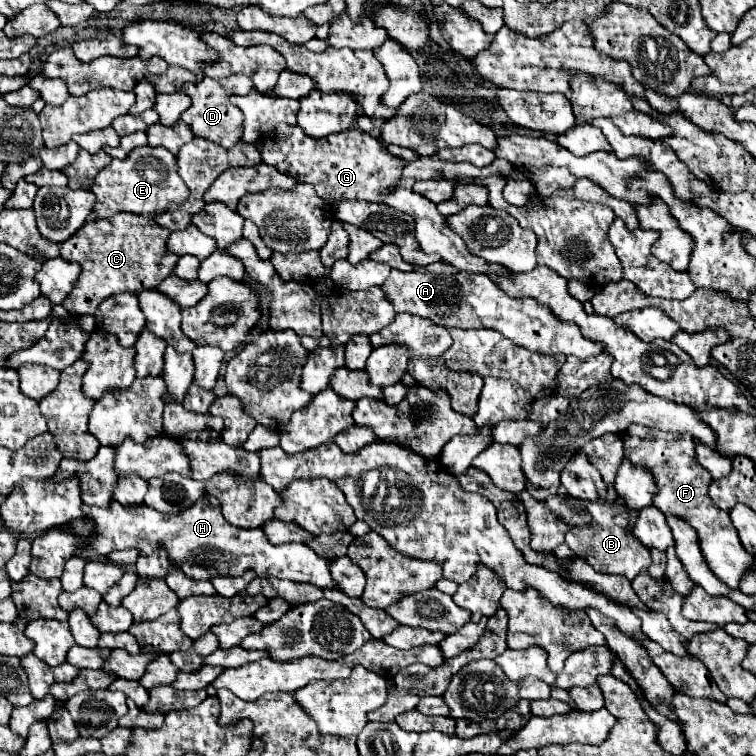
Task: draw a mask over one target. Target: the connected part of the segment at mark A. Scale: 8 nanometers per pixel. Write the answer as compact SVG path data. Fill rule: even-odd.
M435 262L423 268L413 268L411 272L391 270L383 288L397 314L409 312L429 318L431 322L447 328L491 328L517 346L549 356L565 354L585 360L603 352L597 342L589 342L587 338L583 338L577 324L557 322L557 318L549 314L547 306L541 306L531 298L509 298L487 274L461 272L445 262Z

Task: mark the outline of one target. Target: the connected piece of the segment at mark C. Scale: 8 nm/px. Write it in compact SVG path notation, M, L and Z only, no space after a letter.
M115 214L113 218L87 222L73 238L61 244L61 258L79 262L81 274L77 286L65 298L63 306L77 316L95 314L97 306L121 292L139 292L153 290L163 278L167 278L175 264L177 256L165 250L169 230L159 226L155 220L147 220L135 214Z

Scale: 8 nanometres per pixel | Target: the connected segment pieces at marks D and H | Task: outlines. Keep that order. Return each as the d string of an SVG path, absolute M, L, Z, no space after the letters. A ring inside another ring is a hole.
M229 76L223 80L213 80L213 78L203 78L197 84L187 82L185 86L181 86L181 92L187 94L191 98L191 108L185 110L185 114L181 114L181 120L189 124L189 128L193 130L195 136L201 138L209 138L211 142L219 144L219 146L235 146L241 140L241 122L243 122L243 114L241 110L237 110L237 106L233 106L229 102L229 96L233 94L249 94L249 90L253 88L253 82L247 76Z
M209 494L177 514L161 514L149 506L125 508L119 502L111 502L109 508L85 506L83 512L85 518L95 520L97 530L97 536L89 544L103 556L113 550L135 548L139 554L153 554L153 550L165 548L171 566L177 566L177 570L193 580L211 580L217 574L235 578L247 570L253 570L259 578L275 576L293 582L309 582L319 588L335 588L335 582L329 574L329 562L319 558L307 544L273 546L267 542L261 528L241 530L237 526L229 526L221 514L217 498Z

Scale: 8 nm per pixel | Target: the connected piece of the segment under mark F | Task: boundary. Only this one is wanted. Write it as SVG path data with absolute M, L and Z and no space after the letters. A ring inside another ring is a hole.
M629 426L629 430L625 430L623 434L623 448L625 454L629 454L627 458L635 468L643 468L649 474L653 474L653 480L657 484L653 506L665 516L671 514L689 522L689 526L697 530L699 546L709 568L729 588L737 590L739 578L753 564L753 556L747 550L743 550L729 514L717 508L709 498L707 490L709 482L713 482L713 476L697 462L695 440L689 438L689 434L669 434L663 430L649 430L647 426Z

